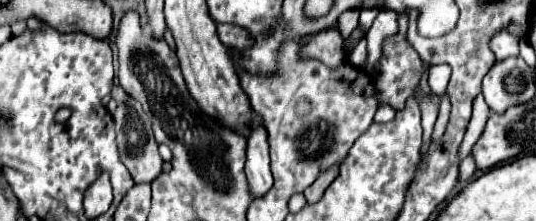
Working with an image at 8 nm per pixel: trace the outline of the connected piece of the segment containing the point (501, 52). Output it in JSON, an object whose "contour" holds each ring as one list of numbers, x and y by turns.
{"contour":[[495,32,491,36,491,42,489,42,491,50,495,52,497,60,503,60,507,56,517,56,519,54,519,40,513,38,511,34,501,34,501,32]]}

